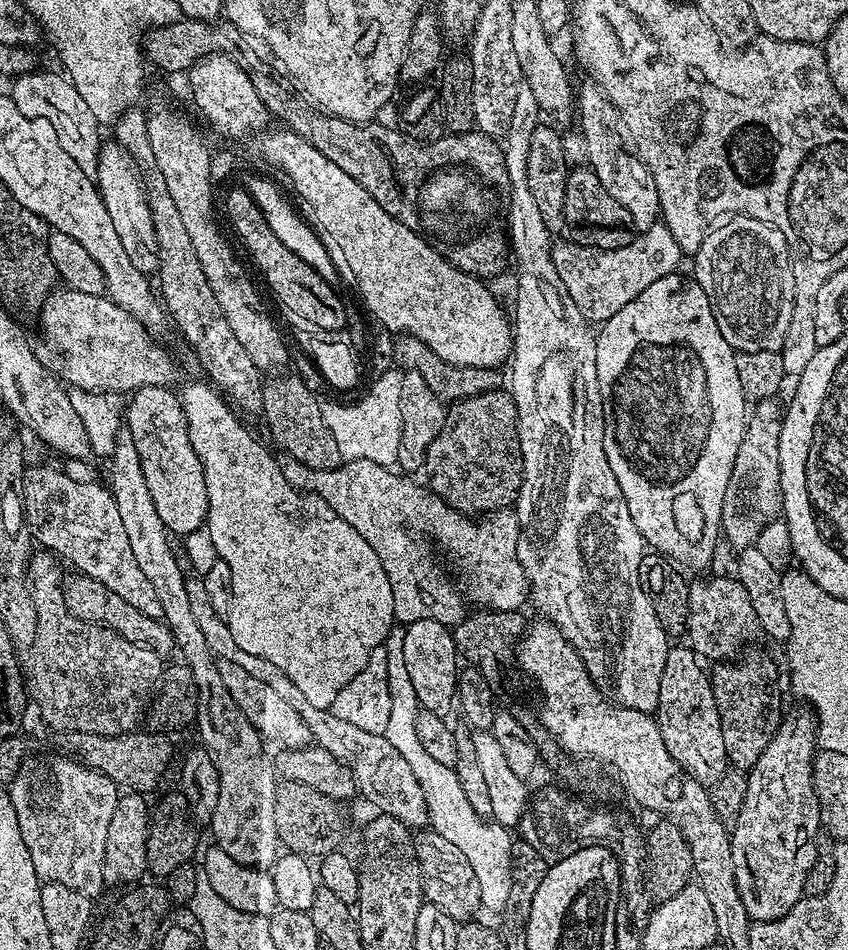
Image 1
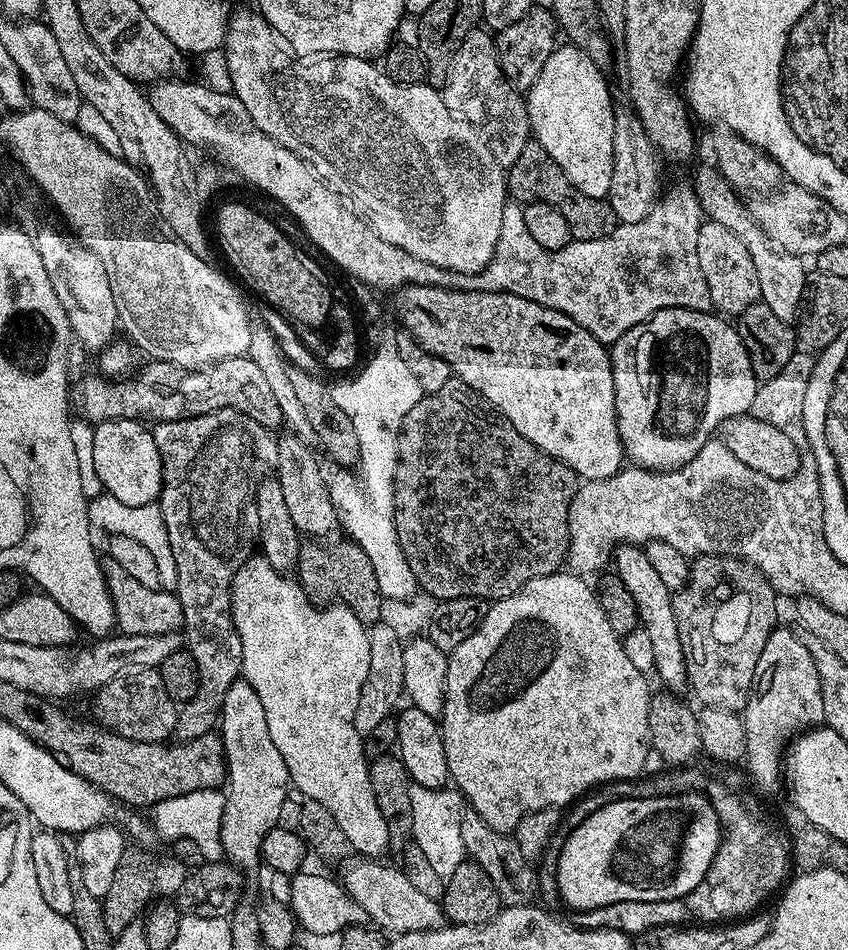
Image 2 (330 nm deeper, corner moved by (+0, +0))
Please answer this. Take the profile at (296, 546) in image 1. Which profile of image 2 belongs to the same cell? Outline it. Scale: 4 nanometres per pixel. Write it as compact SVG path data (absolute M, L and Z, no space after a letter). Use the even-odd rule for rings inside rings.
M253 554L245 560L244 565L236 570L232 579L232 617L238 630L238 638L242 638L242 676L250 686L254 686L254 694L262 702L262 710L266 710L266 726L270 729L270 738L274 738L274 746L278 746L278 754L282 754L282 762L288 767L288 779L291 787L301 792L301 797L322 802L338 826L342 826L342 834L346 834L348 847L353 853L365 858L383 857L384 851L389 851L388 827L386 818L382 818L382 810L378 810L378 802L374 798L374 786L370 786L368 773L369 761L364 755L362 733L354 726L354 710L358 710L358 694L362 694L362 682L366 682L366 674L370 674L370 638L368 628L345 604L333 602L327 606L313 604L299 583L291 575L274 570L263 554Z

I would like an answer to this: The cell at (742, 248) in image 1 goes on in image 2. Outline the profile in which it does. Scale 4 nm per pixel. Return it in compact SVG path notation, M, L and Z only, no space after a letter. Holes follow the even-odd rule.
M710 219L701 223L698 230L698 266L702 266L702 278L706 278L706 286L710 286L712 306L717 313L735 318L742 310L746 310L746 306L760 300L754 258L750 258L750 250L746 250L742 238L726 230L726 226Z

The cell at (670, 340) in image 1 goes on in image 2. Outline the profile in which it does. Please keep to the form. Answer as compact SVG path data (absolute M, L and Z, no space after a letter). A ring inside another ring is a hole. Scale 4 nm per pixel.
M667 308L661 312L655 312L646 322L626 330L626 334L622 334L622 338L618 338L615 344L611 345L610 355L612 373L614 374L614 402L616 403L618 434L624 447L625 457L635 467L649 470L667 470L682 466L686 462L690 462L690 458L694 458L694 454L698 454L698 450L702 450L702 446L707 440L713 439L714 433L719 429L722 422L726 422L735 416L751 413L758 381L750 366L746 346L742 346L742 338L738 338L735 327L727 319L712 312L695 312L689 308Z

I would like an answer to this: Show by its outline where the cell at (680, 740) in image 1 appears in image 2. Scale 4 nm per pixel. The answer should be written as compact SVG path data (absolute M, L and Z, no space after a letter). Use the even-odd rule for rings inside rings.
M622 544L614 552L614 571L618 578L626 584L626 590L634 598L634 606L638 606L638 618L642 625L642 632L651 643L656 663L655 675L665 689L680 690L688 682L686 662L682 654L682 640L678 638L678 624L674 622L672 606L673 593L662 582L661 576L654 570L650 558L646 558L643 547L634 544Z

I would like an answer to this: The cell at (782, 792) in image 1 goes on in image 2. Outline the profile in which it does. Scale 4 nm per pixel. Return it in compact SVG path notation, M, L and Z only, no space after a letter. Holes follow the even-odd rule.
M777 626L766 638L762 652L758 654L758 666L752 679L752 693L742 713L746 734L747 775L755 791L781 791L782 753L797 734L824 724L822 706L822 682L818 682L818 666L810 658L810 650L802 646L799 635L788 628Z

